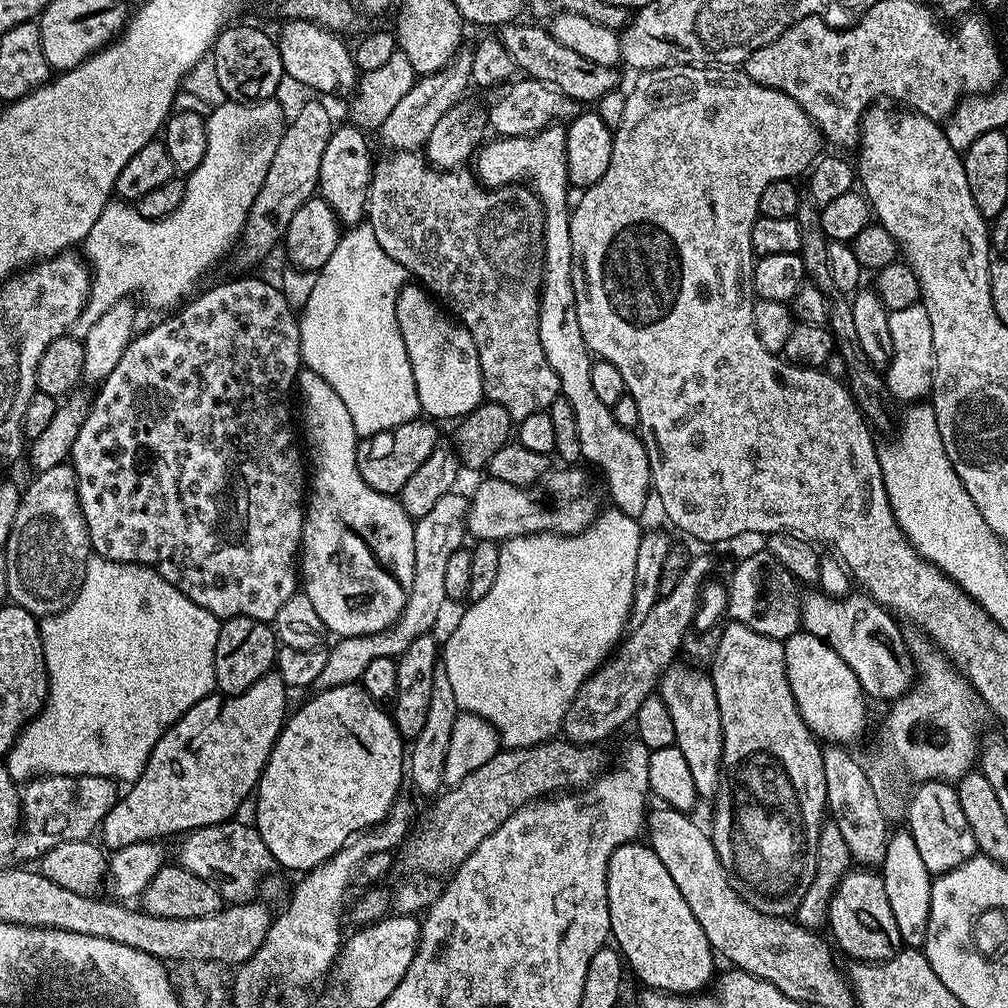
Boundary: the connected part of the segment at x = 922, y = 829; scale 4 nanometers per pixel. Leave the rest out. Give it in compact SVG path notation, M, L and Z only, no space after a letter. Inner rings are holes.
M925 780L913 788L916 789L908 804L906 800L906 830L914 838L914 846L918 846L918 855L922 857L928 873L933 877L941 876L977 855L974 830L970 830L970 822L966 822L966 814L962 814L962 802L958 802L955 787L942 780Z

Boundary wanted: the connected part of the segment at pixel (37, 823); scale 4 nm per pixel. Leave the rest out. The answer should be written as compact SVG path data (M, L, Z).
M39 775L23 785L20 792L20 815L32 832L49 836L49 841L87 840L99 829L120 799L117 781L109 776L51 776Z

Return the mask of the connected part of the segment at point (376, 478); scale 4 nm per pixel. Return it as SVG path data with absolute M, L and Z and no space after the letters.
M417 418L397 428L379 432L373 436L363 437L356 446L358 474L362 474L362 482L379 492L399 494L402 486L406 486L414 470L430 458L430 454L438 447L436 428L425 418Z

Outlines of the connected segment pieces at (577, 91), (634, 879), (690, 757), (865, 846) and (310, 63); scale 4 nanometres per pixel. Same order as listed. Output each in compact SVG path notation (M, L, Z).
M520 23L503 25L499 29L498 38L525 77L546 82L584 106L595 105L597 100L621 87L616 68L590 62L590 58L582 58L582 54L562 46L562 42L558 42L558 38L554 38L547 27L535 28L532 24Z
M644 842L618 846L618 850L610 854L606 892L612 927L611 939L620 955L624 957L631 975L633 972L645 984L643 986L645 989L677 994L700 994L713 983L712 971L716 968L717 957L702 926L698 926L698 918L694 918L690 906L686 906L686 898L682 898L682 890L674 886L674 878L670 878L666 866L662 866L658 854L654 854L652 847Z
M673 663L664 671L658 685L660 701L668 707L674 722L675 746L682 752L690 766L691 777L700 798L715 797L722 788L722 765L724 763L724 735L722 718L718 714L718 698L714 694L712 677L707 671L699 672L688 664Z
M835 742L829 743L822 751L822 770L826 770L827 811L831 821L841 831L842 838L846 838L853 861L860 866L880 866L888 849L890 820L882 814L882 806L878 806L878 794L872 785L869 769L864 769L848 751L845 745Z
M288 20L285 25L278 35L285 77L316 92L337 92L340 96L351 97L356 91L358 69L349 45L344 45L337 33L309 20Z

